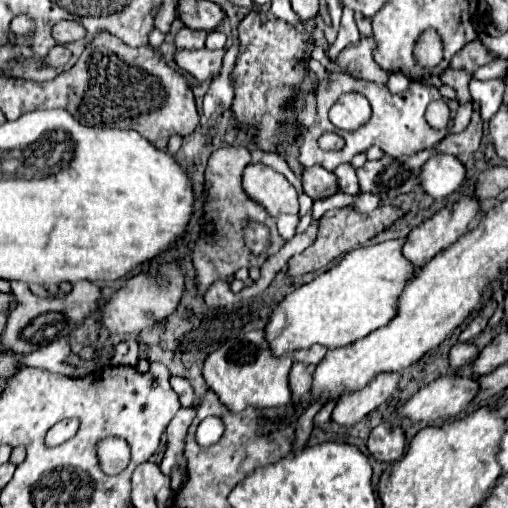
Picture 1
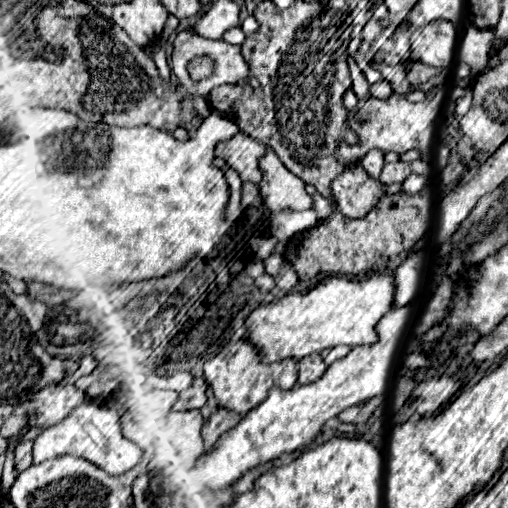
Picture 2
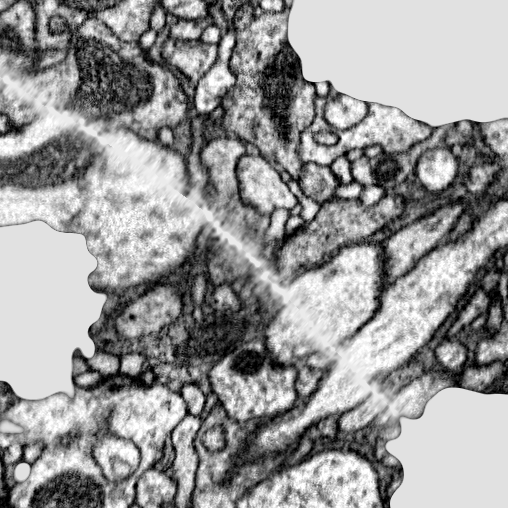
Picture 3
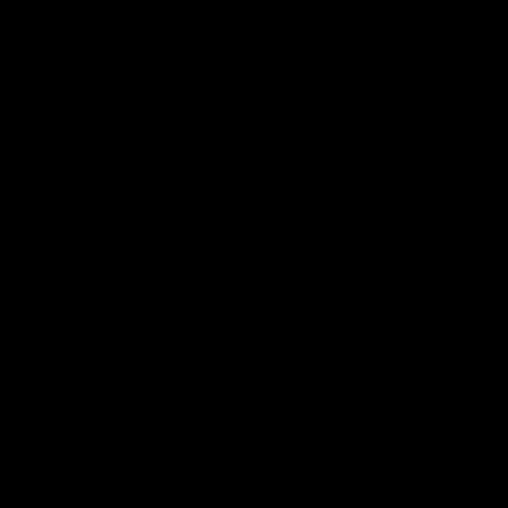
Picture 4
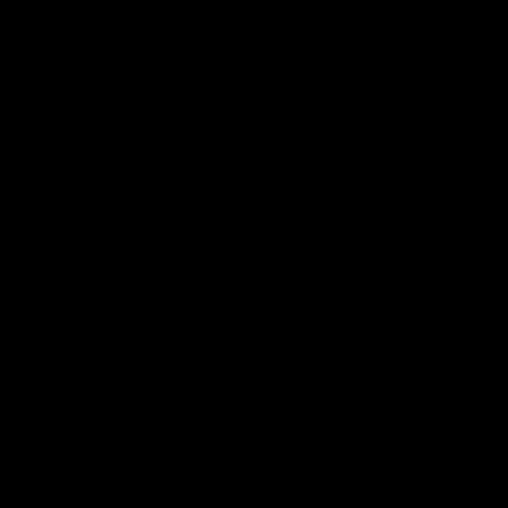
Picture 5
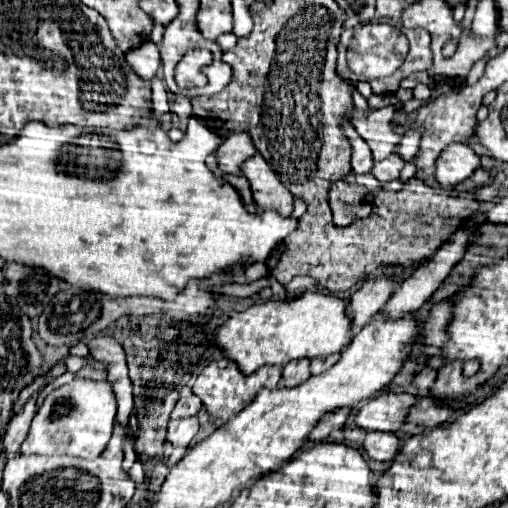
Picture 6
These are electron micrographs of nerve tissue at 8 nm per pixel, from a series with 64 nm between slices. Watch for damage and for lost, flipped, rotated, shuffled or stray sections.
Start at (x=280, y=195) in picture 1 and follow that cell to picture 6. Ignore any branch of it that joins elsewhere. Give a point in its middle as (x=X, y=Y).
(x=268, y=194)

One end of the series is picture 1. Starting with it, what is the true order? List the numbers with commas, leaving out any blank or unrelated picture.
1, 3, 2, 6

